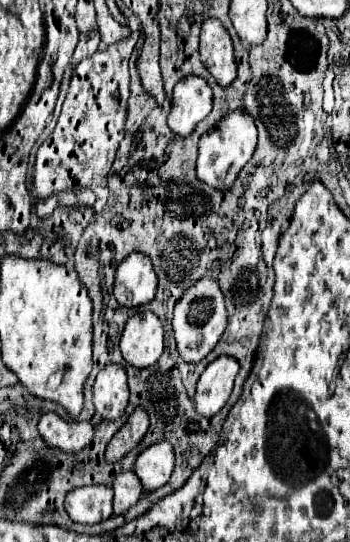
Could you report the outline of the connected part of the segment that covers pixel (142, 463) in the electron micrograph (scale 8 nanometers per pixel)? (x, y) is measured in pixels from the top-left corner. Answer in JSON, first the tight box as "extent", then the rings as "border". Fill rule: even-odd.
{"extent":[135,443,175,491],"border":[[[155,443],[147,447],[135,461],[135,475],[141,477],[143,491],[155,491],[165,485],[173,473],[175,455],[169,443]]]}

